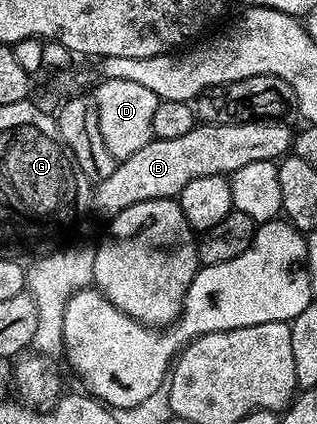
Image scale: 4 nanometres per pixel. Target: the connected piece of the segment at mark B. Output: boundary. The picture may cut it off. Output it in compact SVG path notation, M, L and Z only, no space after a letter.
M286 121L242 122L241 124L197 124L185 136L173 140L155 138L141 152L122 159L116 165L113 176L101 180L93 190L93 206L106 216L120 214L133 204L158 198L175 198L185 184L199 176L229 176L245 164L257 164L257 160L275 162L292 149L293 130Z

